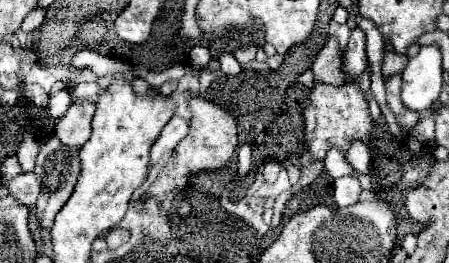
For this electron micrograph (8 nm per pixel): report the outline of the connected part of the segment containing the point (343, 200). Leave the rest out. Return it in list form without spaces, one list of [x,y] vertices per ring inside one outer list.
[[[340,177],[340,179],[334,181],[334,201],[340,207],[354,205],[358,201],[360,191],[362,191],[360,181],[354,179],[354,177]]]

